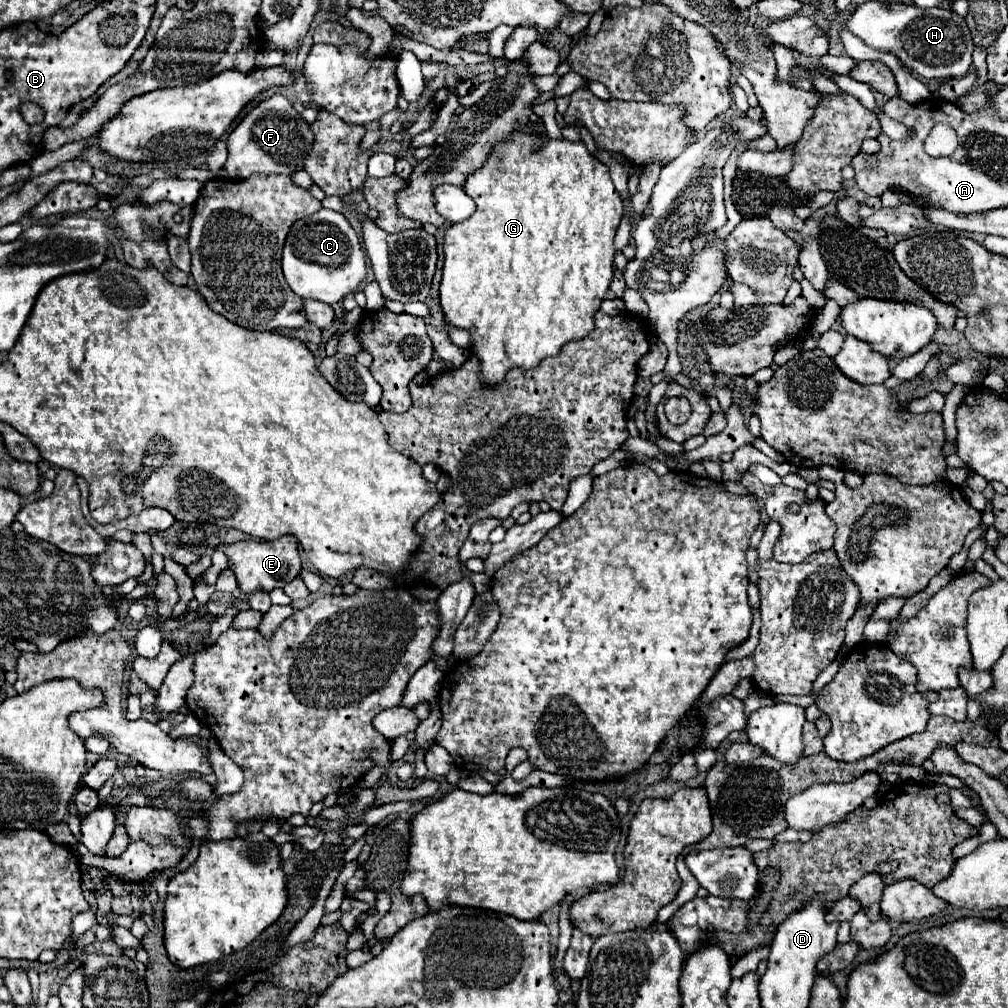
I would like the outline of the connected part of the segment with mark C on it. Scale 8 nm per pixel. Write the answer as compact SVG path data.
M321 208L317 214L297 220L283 246L283 276L289 288L301 298L313 298L325 304L337 304L347 294L357 292L365 284L365 254L359 246L357 232L349 226L341 212Z

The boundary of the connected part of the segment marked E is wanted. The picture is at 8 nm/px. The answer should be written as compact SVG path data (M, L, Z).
M283 536L275 542L235 542L235 544L223 544L221 550L229 558L229 570L237 578L237 586L243 594L255 594L255 592L271 592L275 588L283 588L287 582L297 578L301 570L301 558L297 550L297 540L291 536Z

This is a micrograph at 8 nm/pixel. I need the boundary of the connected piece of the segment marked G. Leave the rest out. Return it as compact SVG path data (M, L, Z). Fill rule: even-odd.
M527 126L521 128L517 134L513 134L513 138L509 142L497 144L493 148L489 160L485 162L485 166L467 178L465 192L473 198L477 210L471 218L463 220L459 224L453 224L445 232L445 244L443 244L445 266L443 266L443 280L441 280L441 288L439 288L441 310L443 310L447 324L469 330L469 334L471 334L469 348L481 364L479 378L485 388L501 384L505 380L505 374L511 368L529 368L529 370L537 368L537 364L541 364L545 358L557 356L561 352L561 346L565 346L565 342L581 340L581 338L585 338L585 334L589 334L593 330L593 312L597 312L601 302L605 300L605 296L609 292L609 282L613 278L613 254L615 254L613 238L615 238L617 226L623 216L623 202L611 182L609 168L605 164L601 164L599 160L591 158L589 150L585 148L583 142L573 144L569 140L549 140L547 138L545 146L539 152L531 152L531 146L535 144L537 136L527 134L525 130L527 130Z

